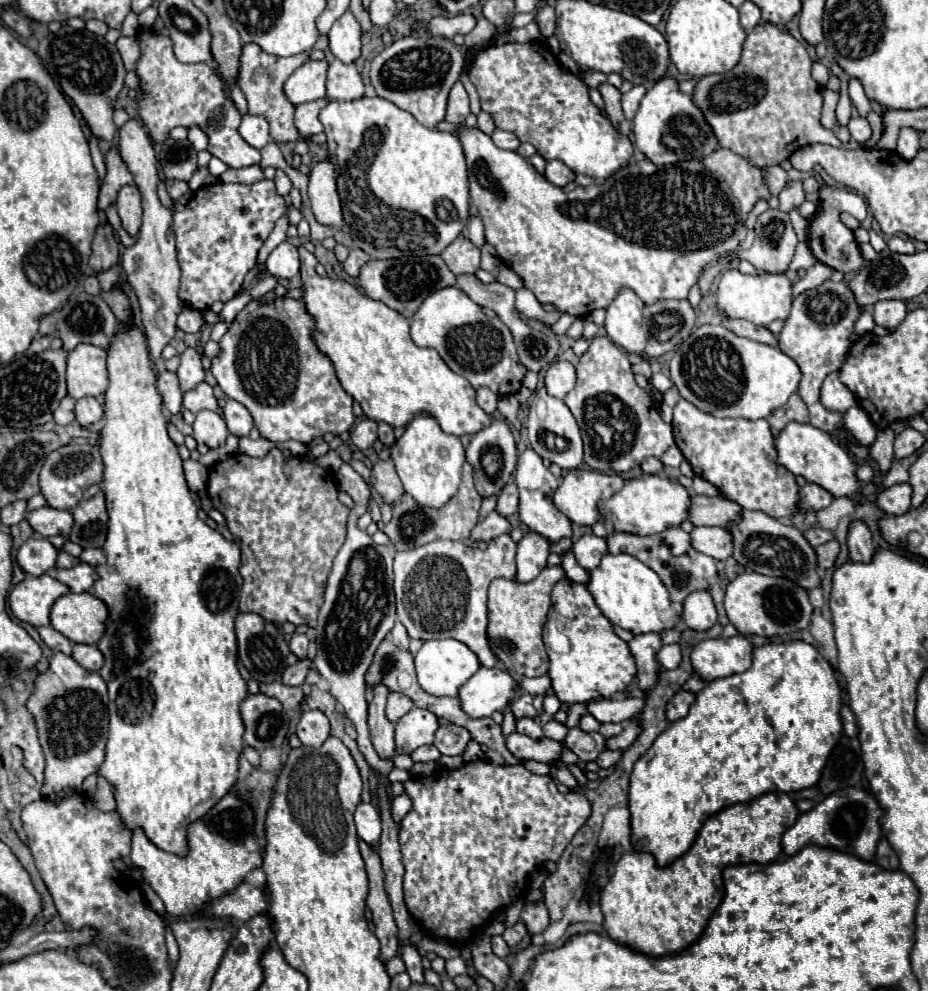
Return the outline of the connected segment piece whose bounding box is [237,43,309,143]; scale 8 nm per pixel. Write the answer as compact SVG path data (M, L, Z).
M253 43L243 45L237 83L239 83L239 87L243 89L243 93L247 97L249 113L263 115L269 121L269 133L271 133L273 141L277 141L277 143L279 141L297 141L297 139L301 139L299 131L293 125L295 107L283 95L283 83L287 81L287 77L295 69L299 69L307 61L309 61L309 53L299 53L299 55L291 55L291 57L277 57L277 55L265 53L259 45L253 45Z

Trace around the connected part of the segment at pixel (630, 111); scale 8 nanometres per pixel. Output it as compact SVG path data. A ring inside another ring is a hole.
M635 85L631 91L627 91L623 95L623 111L625 111L625 117L627 121L633 121L637 109L639 109L639 103L641 103L641 97L645 95L645 87L643 85Z

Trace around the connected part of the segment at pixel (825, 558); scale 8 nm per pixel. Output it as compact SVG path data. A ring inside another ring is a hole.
M833 539L829 543L823 543L819 545L817 549L817 561L819 561L819 567L821 569L831 569L835 565L835 559L839 555L839 541Z

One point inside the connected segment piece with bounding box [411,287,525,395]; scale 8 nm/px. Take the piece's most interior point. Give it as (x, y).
(479, 347)

